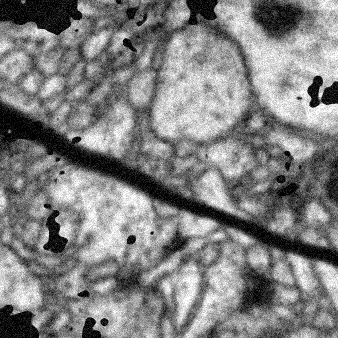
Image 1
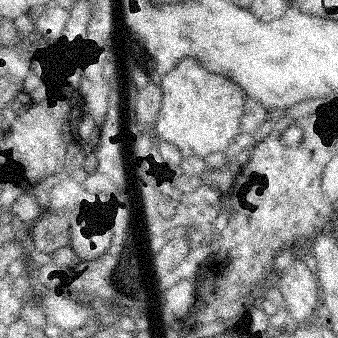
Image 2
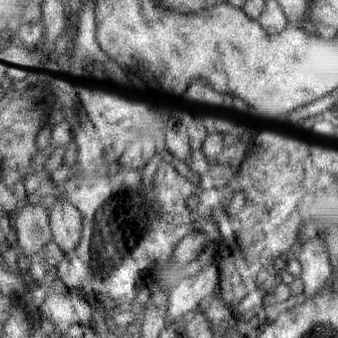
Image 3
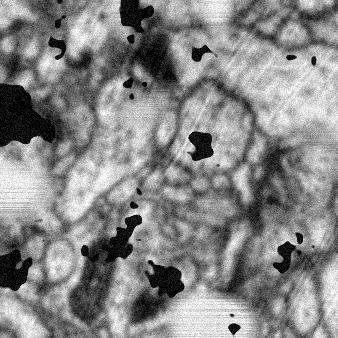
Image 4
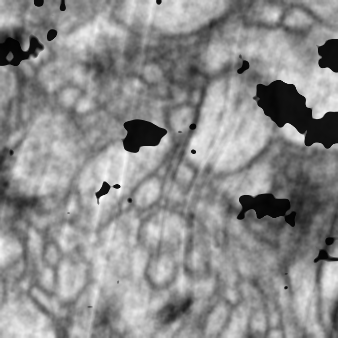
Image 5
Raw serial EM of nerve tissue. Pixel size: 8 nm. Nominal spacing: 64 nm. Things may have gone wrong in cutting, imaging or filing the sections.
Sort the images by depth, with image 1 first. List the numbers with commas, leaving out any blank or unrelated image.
1, 5, 4, 2, 3

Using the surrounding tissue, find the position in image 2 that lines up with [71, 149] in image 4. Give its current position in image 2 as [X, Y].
[98, 122]

